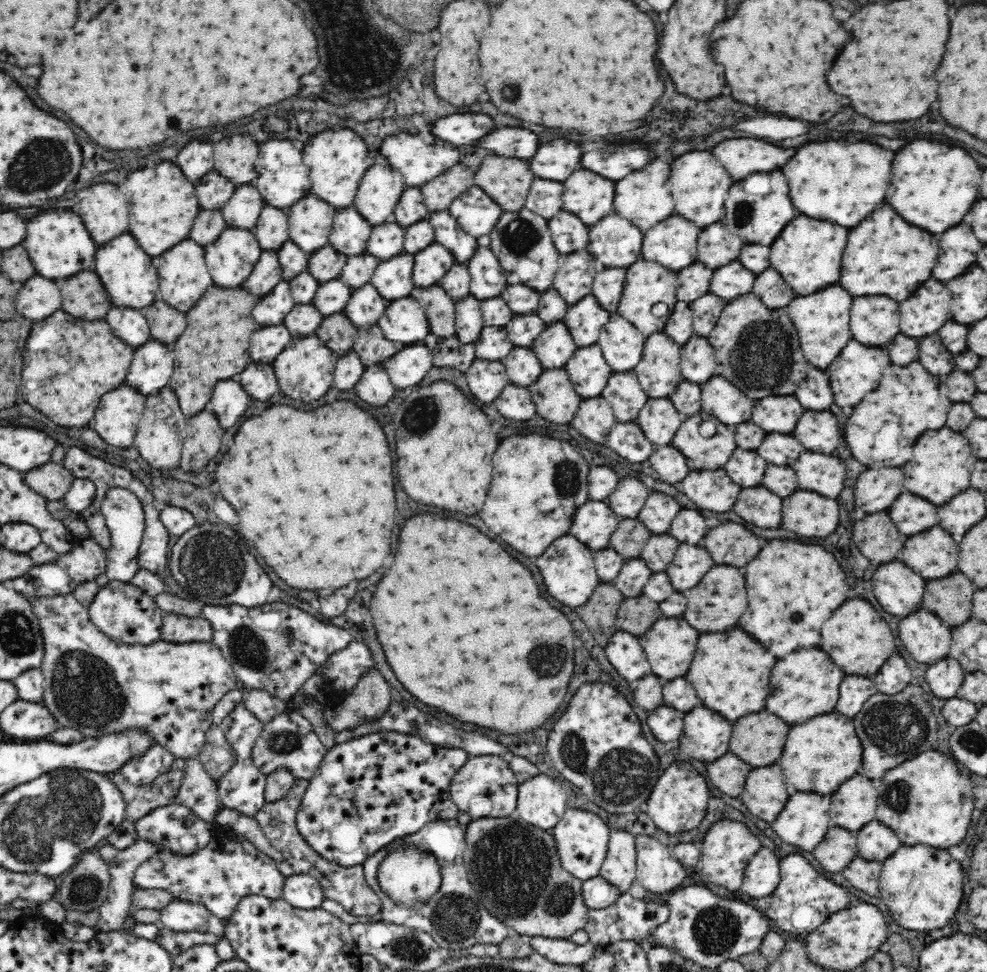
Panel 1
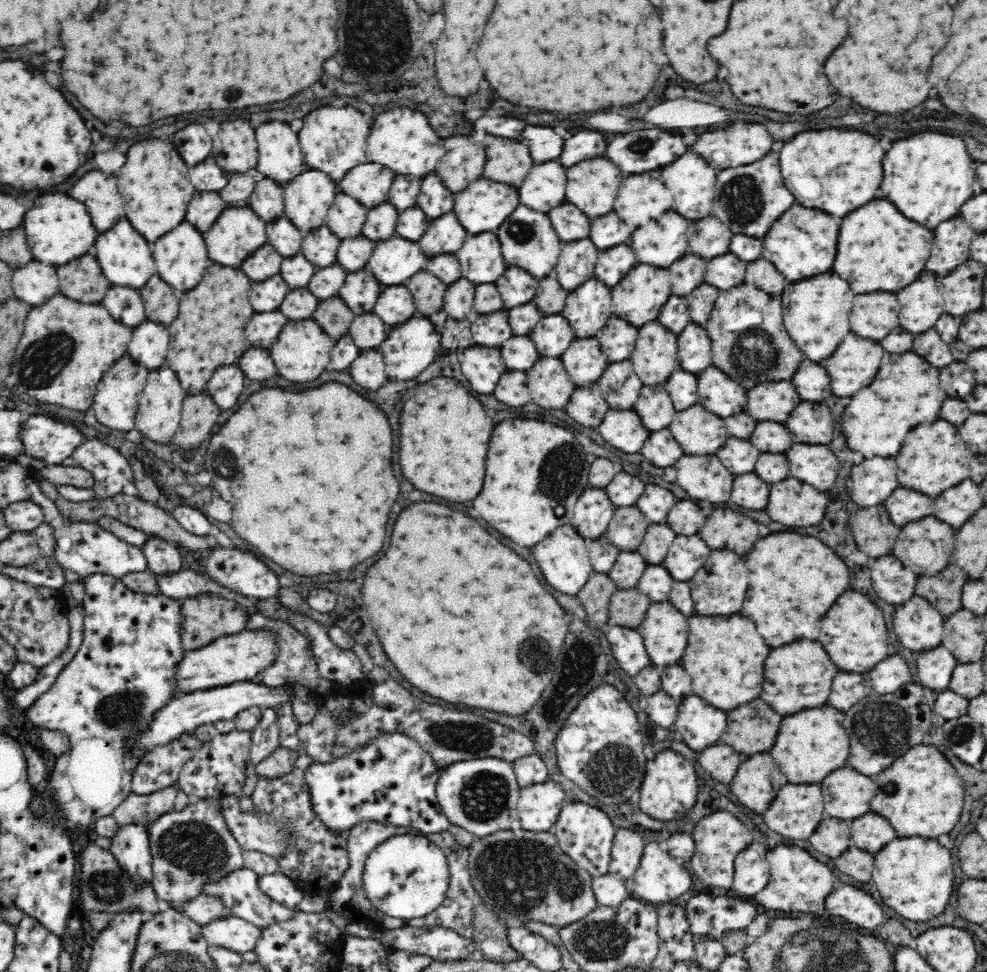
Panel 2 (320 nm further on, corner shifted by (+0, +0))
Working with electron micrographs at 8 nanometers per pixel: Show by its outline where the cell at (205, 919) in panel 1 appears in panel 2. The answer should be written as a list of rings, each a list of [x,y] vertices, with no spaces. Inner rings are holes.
[[[232,915],[219,918],[203,926],[207,943],[217,944],[234,952],[255,950],[262,928],[247,920]]]

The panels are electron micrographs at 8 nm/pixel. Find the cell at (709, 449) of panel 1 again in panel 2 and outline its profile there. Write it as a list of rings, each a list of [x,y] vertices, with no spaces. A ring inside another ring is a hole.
[[[696,404],[676,411],[669,429],[685,454],[716,454],[730,437],[724,422],[716,414]]]

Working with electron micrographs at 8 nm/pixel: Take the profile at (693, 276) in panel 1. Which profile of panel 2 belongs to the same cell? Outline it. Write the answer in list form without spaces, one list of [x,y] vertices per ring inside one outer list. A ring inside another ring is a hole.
[[[684,256],[676,264],[668,266],[672,274],[672,294],[684,296],[690,294],[698,284],[704,282],[706,260],[698,256]]]

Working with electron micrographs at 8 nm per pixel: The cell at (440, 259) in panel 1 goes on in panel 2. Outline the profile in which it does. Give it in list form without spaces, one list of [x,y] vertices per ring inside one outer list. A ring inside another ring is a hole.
[[[453,210],[430,220],[424,234],[419,238],[419,245],[428,257],[434,254],[455,254],[469,236],[459,223]]]

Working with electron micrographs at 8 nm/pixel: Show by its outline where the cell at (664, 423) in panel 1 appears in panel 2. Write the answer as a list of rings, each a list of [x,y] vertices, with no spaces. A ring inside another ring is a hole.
[[[662,384],[643,385],[632,409],[650,431],[669,428],[676,412],[673,400],[668,391],[662,388]]]

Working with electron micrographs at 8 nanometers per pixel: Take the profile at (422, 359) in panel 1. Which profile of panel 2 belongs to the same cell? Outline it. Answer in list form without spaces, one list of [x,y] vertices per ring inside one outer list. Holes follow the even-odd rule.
[[[415,315],[388,327],[386,338],[381,342],[378,350],[383,354],[386,372],[394,380],[412,380],[424,368],[428,368],[436,360],[436,352],[441,346],[442,335],[429,317]]]

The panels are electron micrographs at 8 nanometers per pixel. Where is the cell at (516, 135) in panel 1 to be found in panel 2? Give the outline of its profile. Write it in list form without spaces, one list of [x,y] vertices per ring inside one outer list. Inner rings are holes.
[[[526,126],[526,130],[520,134],[518,140],[530,148],[530,154],[536,164],[554,160],[564,150],[562,136],[556,134],[552,128],[544,128],[544,126]]]

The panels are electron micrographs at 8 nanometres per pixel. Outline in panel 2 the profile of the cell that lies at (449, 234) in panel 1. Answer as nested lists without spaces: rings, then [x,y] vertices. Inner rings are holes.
[[[435,170],[420,179],[415,206],[420,207],[430,220],[453,210],[454,202],[455,193],[444,186]]]

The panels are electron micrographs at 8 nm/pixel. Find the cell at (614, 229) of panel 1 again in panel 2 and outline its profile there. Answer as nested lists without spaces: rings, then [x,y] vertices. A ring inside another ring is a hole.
[[[610,212],[602,218],[592,220],[590,238],[600,250],[604,250],[604,248],[612,248],[618,244],[630,244],[632,232],[634,232],[634,226],[628,226],[614,212]]]

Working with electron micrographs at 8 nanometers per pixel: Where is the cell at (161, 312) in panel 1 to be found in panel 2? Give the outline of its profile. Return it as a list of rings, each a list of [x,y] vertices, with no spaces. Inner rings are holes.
[[[155,275],[148,279],[148,282],[138,291],[144,301],[148,320],[160,322],[160,324],[170,324],[176,320],[180,300],[160,276]]]

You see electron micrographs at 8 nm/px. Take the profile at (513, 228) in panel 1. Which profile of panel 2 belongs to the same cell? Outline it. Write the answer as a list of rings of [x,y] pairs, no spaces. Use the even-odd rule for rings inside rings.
[[[520,204],[516,210],[512,213],[510,218],[504,221],[504,224],[500,225],[498,232],[495,232],[497,237],[500,238],[500,244],[502,246],[502,254],[504,254],[504,260],[506,264],[512,264],[512,266],[520,266],[524,270],[528,270],[532,276],[536,278],[544,278],[548,276],[558,262],[558,256],[560,256],[560,238],[556,236],[552,224],[550,224],[550,218],[542,212],[536,212],[532,208],[526,208],[524,204]]]

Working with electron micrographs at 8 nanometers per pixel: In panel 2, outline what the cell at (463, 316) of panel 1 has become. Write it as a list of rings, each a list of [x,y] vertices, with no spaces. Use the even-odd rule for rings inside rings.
[[[458,277],[456,282],[447,285],[444,294],[443,309],[448,312],[448,317],[464,320],[472,310],[475,285],[467,278]]]

